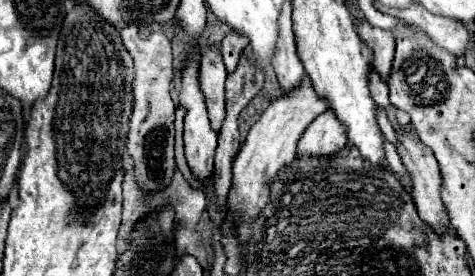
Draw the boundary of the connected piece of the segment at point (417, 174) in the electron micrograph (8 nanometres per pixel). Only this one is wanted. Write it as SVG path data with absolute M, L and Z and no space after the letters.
M412 124L398 126L398 128L394 128L394 132L398 136L396 150L398 150L400 160L406 166L406 170L410 172L410 178L412 178L412 198L416 202L418 214L436 232L444 232L446 228L450 228L450 218L448 218L448 212L446 212L446 208L442 204L442 198L440 198L440 170L438 170L438 162L434 158L434 152L420 142Z

